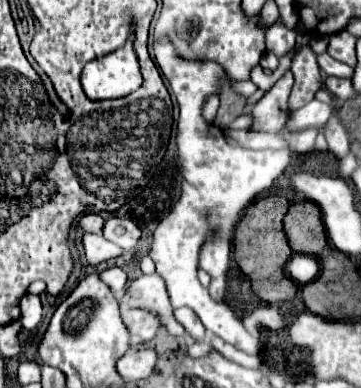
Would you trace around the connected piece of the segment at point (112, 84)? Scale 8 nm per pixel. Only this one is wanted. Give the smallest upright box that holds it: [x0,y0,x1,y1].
[80,41,142,101]

